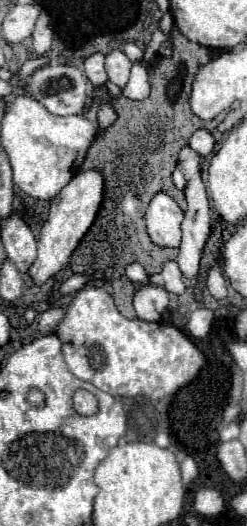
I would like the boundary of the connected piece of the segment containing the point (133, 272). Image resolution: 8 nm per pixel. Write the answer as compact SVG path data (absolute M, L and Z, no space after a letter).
M130 264L130 266L126 268L126 276L128 276L136 286L148 282L148 274L144 272L144 268L142 268L140 264Z

